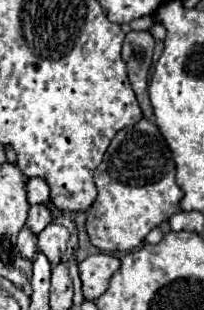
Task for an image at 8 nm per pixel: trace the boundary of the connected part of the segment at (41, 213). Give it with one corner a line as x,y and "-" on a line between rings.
33,205
31,211
29,211
27,227
29,227
35,235
39,235
51,221
53,221
53,217
51,217
51,211
49,211
47,205

